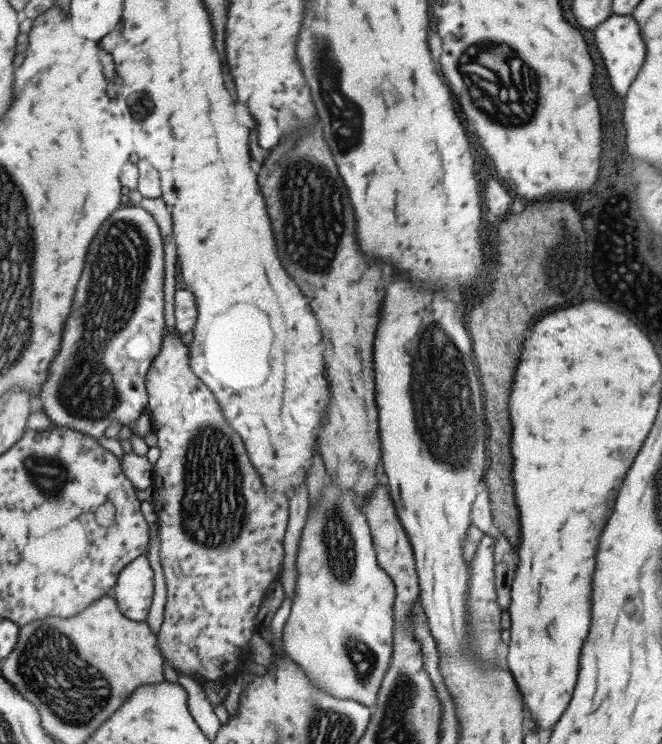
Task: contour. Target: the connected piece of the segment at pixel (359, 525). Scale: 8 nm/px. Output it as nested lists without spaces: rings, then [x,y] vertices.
[[[325,473],[323,495],[313,510],[307,512],[295,567],[297,582],[291,598],[291,612],[281,631],[281,646],[285,654],[299,664],[303,674],[321,692],[337,700],[353,700],[372,707],[389,666],[393,650],[394,584],[378,565],[367,519],[357,506],[352,491],[339,491]]]

